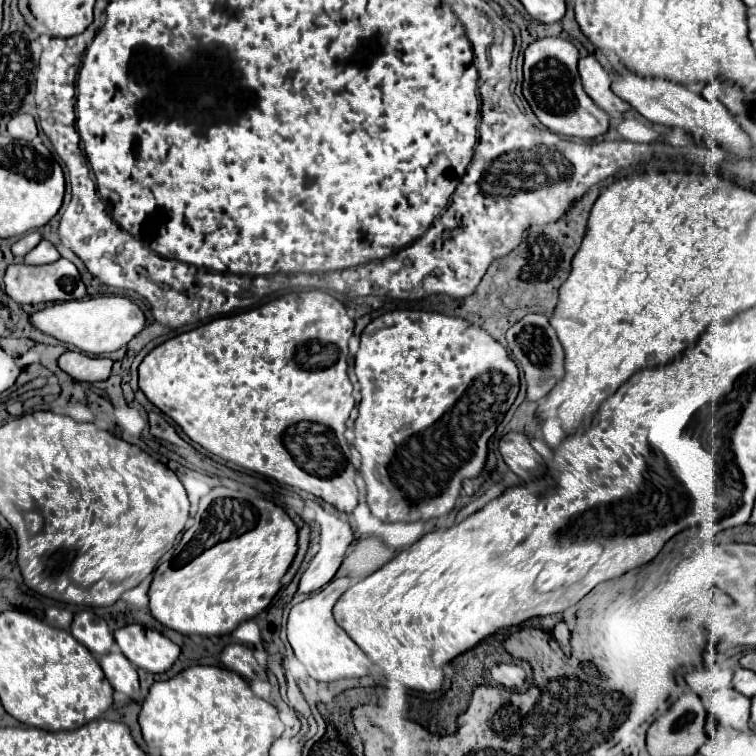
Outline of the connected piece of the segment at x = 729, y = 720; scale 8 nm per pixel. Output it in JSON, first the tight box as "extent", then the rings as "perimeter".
{"extent":[705,687,751,731],"perimeter":[[[733,687],[713,691],[705,705],[707,705],[707,711],[717,719],[717,723],[729,725],[741,731],[747,729],[751,701],[743,697],[743,693],[735,691]]]}

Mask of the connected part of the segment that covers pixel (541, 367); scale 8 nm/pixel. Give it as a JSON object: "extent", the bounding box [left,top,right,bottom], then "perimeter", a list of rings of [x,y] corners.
{"extent":[505,313,563,401],"perimeter":[[[529,313],[505,333],[505,339],[507,339],[507,345],[513,353],[513,357],[523,367],[525,383],[527,383],[527,399],[539,401],[563,377],[563,347],[555,335],[555,329],[549,325],[545,315]]]}

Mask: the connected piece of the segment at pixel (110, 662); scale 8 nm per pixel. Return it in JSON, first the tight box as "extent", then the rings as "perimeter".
{"extent":[99,651,139,695],"perimeter":[[[119,651],[107,653],[105,657],[101,657],[99,665],[101,665],[105,677],[109,679],[109,683],[115,687],[115,691],[133,695],[139,689],[137,671],[133,669],[131,661],[127,661],[127,657],[123,657],[123,653],[119,653]]]}

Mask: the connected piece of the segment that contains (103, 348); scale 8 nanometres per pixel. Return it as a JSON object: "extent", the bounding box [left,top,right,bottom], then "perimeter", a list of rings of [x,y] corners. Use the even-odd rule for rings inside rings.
{"extent":[31,295,147,355],"perimeter":[[[105,295],[105,297],[93,297],[93,299],[85,297],[79,301],[55,303],[37,311],[31,317],[31,321],[39,331],[53,335],[63,343],[71,343],[89,355],[117,351],[147,327],[145,313],[131,299],[119,297],[119,295]]]}

